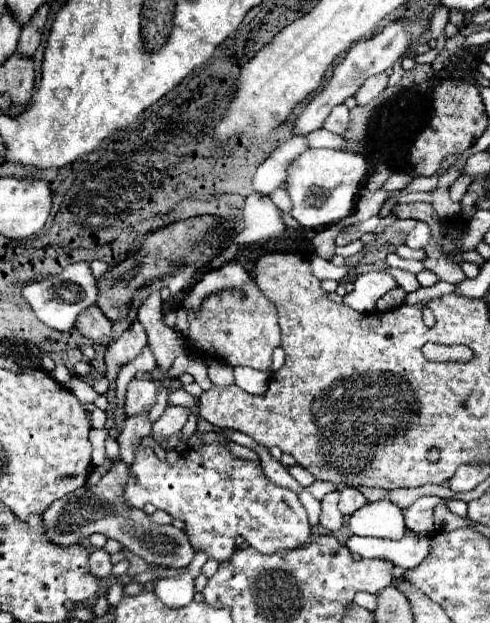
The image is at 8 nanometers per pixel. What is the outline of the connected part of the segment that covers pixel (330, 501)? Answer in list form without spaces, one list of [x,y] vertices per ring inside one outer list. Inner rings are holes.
[[[331,491],[321,499],[321,525],[335,533],[343,525],[343,515],[337,507],[339,501],[339,491]]]

